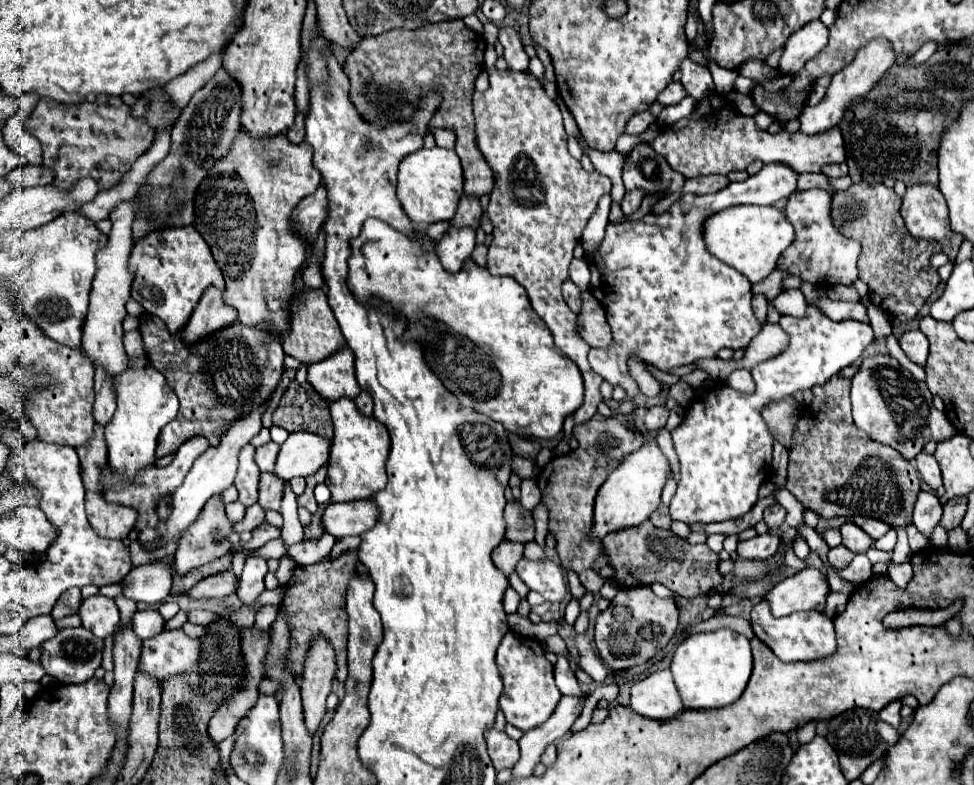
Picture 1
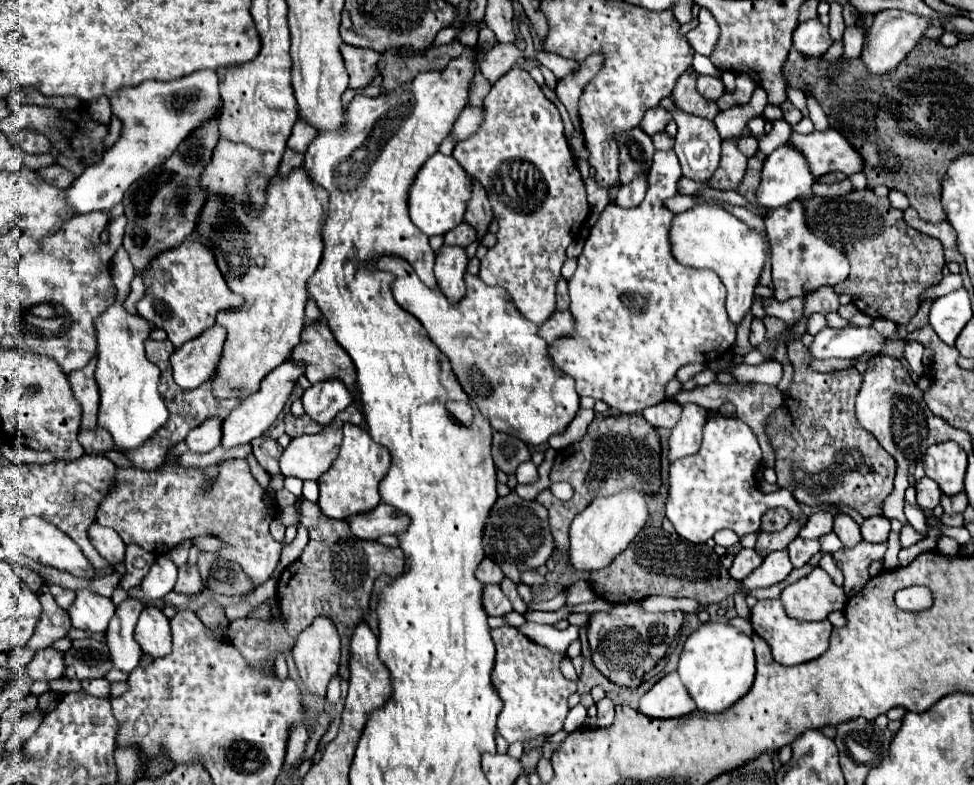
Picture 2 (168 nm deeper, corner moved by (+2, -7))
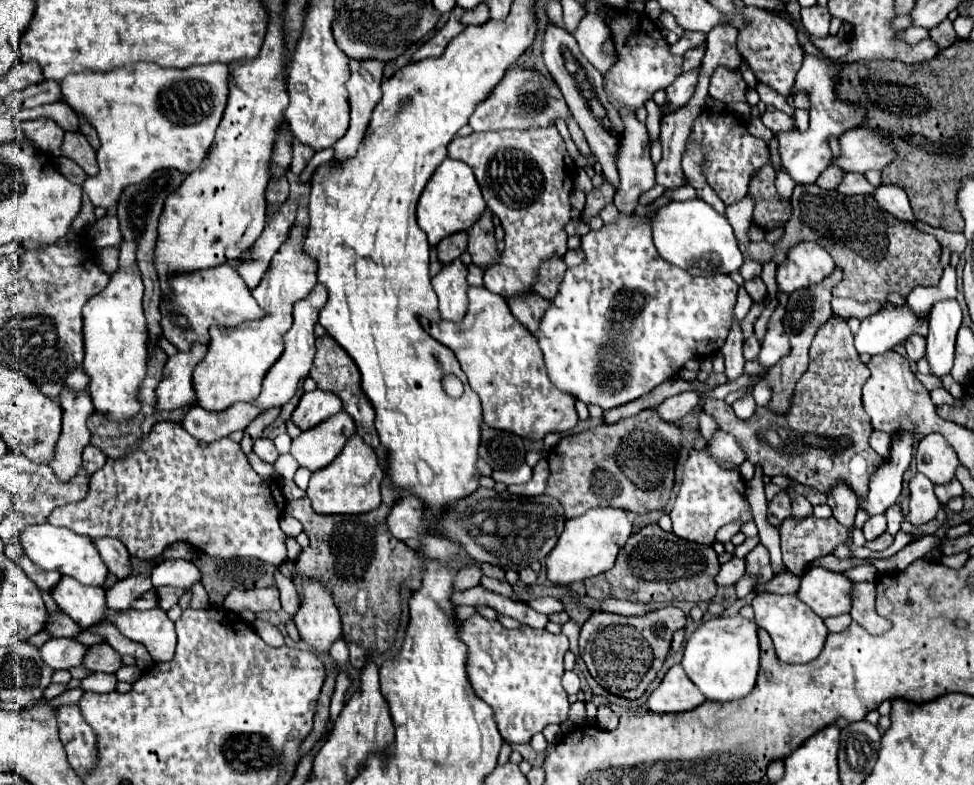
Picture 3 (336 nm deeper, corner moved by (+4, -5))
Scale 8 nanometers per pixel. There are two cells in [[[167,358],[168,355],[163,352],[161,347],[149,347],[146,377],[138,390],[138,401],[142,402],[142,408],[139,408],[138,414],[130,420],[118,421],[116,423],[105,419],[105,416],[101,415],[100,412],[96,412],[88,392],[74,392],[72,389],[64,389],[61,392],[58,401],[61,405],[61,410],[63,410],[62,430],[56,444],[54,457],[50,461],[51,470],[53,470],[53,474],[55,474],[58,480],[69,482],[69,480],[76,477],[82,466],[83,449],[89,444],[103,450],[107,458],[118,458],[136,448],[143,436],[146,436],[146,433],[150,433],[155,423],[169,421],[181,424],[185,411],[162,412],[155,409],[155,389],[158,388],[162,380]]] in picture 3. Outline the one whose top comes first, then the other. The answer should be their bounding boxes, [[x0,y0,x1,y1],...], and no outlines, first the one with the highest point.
[[86,347,185,458],[50,389,96,482]]

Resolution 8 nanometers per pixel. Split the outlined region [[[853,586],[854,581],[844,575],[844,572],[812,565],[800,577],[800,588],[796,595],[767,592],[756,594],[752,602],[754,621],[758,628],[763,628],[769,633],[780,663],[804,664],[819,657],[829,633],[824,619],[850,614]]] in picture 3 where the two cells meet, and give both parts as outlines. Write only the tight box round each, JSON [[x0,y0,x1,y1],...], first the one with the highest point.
[[796,566,854,619],[752,594,829,664]]

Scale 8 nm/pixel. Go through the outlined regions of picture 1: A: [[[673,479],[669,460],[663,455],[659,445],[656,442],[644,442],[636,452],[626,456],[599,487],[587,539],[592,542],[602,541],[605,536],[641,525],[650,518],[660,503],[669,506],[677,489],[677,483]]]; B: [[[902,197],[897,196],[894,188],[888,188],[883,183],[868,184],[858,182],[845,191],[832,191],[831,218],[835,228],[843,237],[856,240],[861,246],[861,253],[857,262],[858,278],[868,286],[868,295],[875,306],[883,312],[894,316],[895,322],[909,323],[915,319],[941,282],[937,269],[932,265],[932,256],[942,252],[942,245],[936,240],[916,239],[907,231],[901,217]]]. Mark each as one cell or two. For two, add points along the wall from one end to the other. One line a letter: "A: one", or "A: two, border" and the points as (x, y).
A: two, border (670, 470), (666, 475), (661, 490), (661, 502)
B: one

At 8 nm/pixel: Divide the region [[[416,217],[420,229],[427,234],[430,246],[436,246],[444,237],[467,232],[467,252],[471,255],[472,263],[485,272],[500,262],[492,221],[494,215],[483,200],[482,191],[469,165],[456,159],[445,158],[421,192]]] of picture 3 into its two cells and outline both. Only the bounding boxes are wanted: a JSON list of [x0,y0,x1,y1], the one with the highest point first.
[[416,158,487,246],[467,209,500,272]]

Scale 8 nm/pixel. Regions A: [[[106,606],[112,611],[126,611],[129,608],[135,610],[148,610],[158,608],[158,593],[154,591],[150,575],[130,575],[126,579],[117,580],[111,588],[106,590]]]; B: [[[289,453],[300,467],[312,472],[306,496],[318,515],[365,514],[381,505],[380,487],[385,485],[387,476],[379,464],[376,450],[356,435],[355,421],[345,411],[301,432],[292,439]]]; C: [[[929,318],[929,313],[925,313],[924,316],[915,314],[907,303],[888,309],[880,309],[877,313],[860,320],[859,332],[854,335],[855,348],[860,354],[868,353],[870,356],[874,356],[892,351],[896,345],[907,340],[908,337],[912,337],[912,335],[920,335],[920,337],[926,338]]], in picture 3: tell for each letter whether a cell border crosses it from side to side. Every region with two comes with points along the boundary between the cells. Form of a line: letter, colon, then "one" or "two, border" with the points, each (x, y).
A: two, border (153, 590), (145, 591), (131, 605), (132, 607)
B: two, border (355, 434), (346, 441), (344, 447), (331, 462), (312, 472)
C: one

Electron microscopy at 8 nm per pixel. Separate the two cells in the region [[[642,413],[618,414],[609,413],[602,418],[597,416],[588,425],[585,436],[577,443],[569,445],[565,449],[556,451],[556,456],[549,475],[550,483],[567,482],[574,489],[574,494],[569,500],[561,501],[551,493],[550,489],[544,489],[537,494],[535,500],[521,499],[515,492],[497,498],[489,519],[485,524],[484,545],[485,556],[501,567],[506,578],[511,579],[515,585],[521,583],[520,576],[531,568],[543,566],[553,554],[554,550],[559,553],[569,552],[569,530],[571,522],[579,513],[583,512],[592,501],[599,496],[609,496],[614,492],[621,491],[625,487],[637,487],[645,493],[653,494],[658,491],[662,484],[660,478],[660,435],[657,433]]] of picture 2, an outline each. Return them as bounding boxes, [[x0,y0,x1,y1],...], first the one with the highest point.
[[535,413,662,553],[483,492,554,586]]

